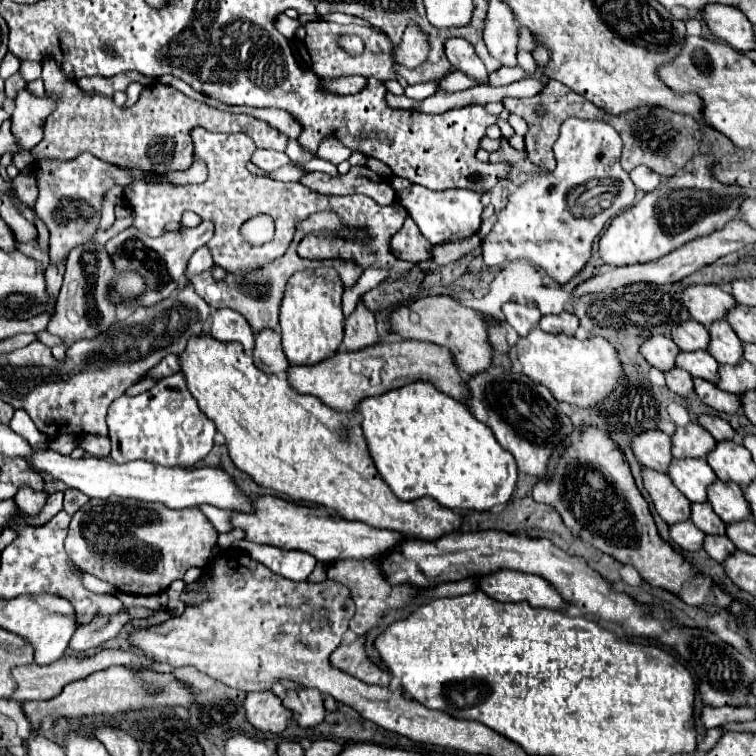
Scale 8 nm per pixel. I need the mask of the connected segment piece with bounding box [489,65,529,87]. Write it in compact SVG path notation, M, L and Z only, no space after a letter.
M517 65L515 69L505 69L505 67L501 67L499 71L495 71L495 73L489 75L489 85L499 87L499 85L507 85L507 83L519 81L523 79L523 77L529 77L529 75L527 75L519 65Z

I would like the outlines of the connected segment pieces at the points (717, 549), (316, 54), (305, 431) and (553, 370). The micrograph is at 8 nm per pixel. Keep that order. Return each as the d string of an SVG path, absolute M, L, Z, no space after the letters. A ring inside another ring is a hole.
M709 537L705 539L705 551L709 553L709 557L713 557L715 561L723 563L733 551L737 551L737 547L733 545L733 541L729 541L727 537Z
M315 21L313 25L307 25L305 29L299 27L295 33L295 47L301 55L301 59L305 61L305 65L317 73L317 77L331 81L331 79L339 79L339 77L347 77L347 75L361 75L361 77L375 77L379 81L391 81L395 79L395 69L393 69L393 57L391 57L391 41L389 37L381 39L381 33L373 31L367 33L369 29L353 29L355 25L337 25L337 23L329 23L329 21ZM347 31L365 31L361 33L365 49L359 55L349 55L341 45L339 39L347 33Z
M195 335L187 341L187 347L179 357L181 373L185 375L189 393L197 399L199 409L215 423L217 431L225 437L225 447L231 461L245 471L255 483L289 495L293 501L309 501L341 513L345 519L363 521L377 529L397 531L403 537L415 537L435 541L445 533L453 533L461 527L463 517L453 509L419 497L417 501L399 501L389 493L389 487L377 477L373 461L363 453L361 427L349 427L349 417L343 411L333 411L317 397L295 393L283 375L265 375L253 365L253 357L243 351L241 343L221 343L211 335Z
M535 327L527 337L519 337L515 349L525 375L545 385L557 401L565 401L575 407L601 405L625 379L617 349L613 349L613 345L603 337L581 341L569 335L551 335Z

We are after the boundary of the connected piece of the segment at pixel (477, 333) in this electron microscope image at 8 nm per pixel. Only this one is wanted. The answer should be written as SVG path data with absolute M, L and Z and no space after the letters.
M449 295L417 299L409 307L401 307L391 315L391 329L397 335L401 333L403 339L417 339L417 341L427 341L427 343L437 343L441 347L447 347L453 353L459 369L467 375L483 373L493 365L495 349L489 343L489 333L487 333L491 327L497 327L495 317L489 317L477 309L465 307Z

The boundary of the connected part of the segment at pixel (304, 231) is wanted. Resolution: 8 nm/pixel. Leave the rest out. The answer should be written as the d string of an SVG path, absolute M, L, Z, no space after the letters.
M315 213L313 217L307 217L305 221L301 221L301 225L297 225L295 239L289 245L289 249L293 249L293 265L289 265L289 253L285 253L277 261L271 261L269 265L265 265L265 269L259 269L257 273L249 273L249 277L233 277L233 275L227 275L223 281L215 281L211 277L211 271L203 271L203 273L199 273L199 275L195 275L191 279L191 285L193 285L195 293L209 307L213 307L213 309L229 307L229 309L241 313L247 319L247 323L251 325L253 333L259 333L263 329L277 329L277 325L279 325L279 305L281 305L281 299L283 299L283 293L285 293L287 279L293 273L303 271L303 269L315 269L315 267L333 267L333 269L337 269L337 273L339 273L339 277L341 277L341 281L343 281L345 287L353 285L361 277L361 269L357 269L357 265L353 265L353 261L341 261L341 259L309 261L309 259L301 259L297 255L297 245L299 245L299 241L305 235L309 235L315 229L337 229L337 227L339 227L339 223L337 223L337 219L331 213Z

